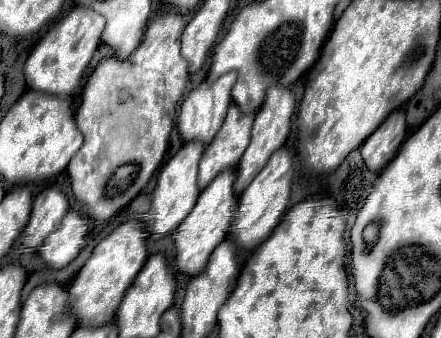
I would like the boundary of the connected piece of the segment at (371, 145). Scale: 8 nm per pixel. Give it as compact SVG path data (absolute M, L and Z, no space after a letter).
M393 111L361 145L361 157L371 171L381 171L397 153L407 133L403 111Z

